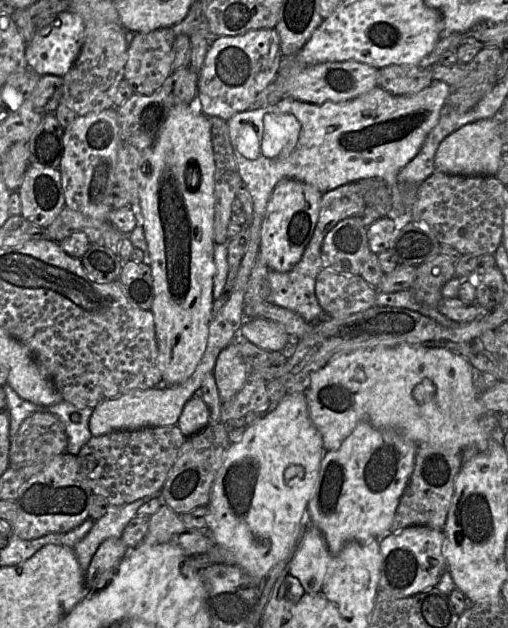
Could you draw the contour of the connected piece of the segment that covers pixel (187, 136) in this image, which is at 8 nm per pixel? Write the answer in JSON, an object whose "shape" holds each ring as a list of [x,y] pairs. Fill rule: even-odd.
{"shape":[[[195,104],[173,107],[161,123],[149,149],[149,160],[142,165],[143,182],[139,188],[139,222],[148,245],[148,263],[153,276],[154,316],[158,360],[163,383],[174,386],[186,381],[195,371],[208,341],[214,303],[214,187],[215,159],[208,117]]]}

